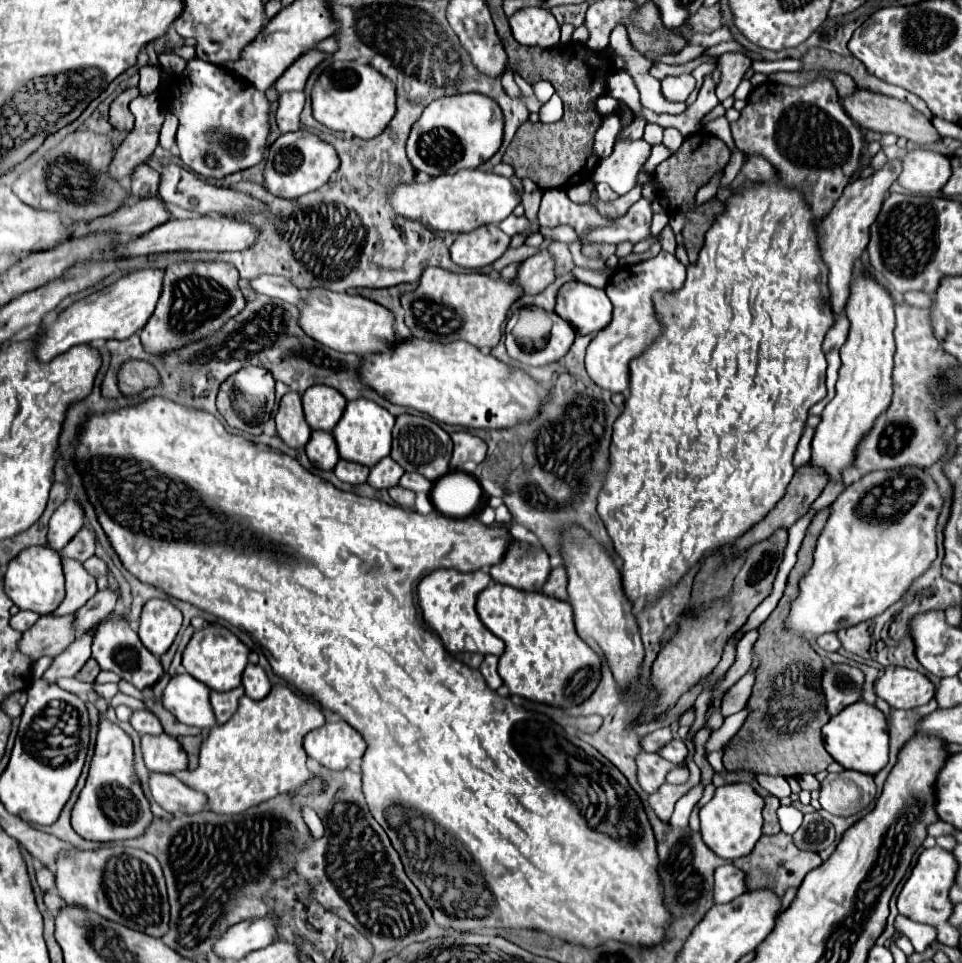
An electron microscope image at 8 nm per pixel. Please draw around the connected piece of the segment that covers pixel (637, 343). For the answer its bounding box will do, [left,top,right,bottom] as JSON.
[585,250,685,394]

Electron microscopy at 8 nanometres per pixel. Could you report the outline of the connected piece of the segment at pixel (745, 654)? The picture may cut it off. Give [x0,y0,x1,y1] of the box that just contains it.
[711,630,757,704]

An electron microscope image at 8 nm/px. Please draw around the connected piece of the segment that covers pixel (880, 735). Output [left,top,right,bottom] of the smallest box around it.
[823,700,889,774]

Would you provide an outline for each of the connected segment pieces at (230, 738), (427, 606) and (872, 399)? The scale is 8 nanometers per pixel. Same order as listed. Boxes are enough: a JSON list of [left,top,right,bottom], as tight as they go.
[[175,684,325,814],[417,570,505,656],[811,272,895,482]]

